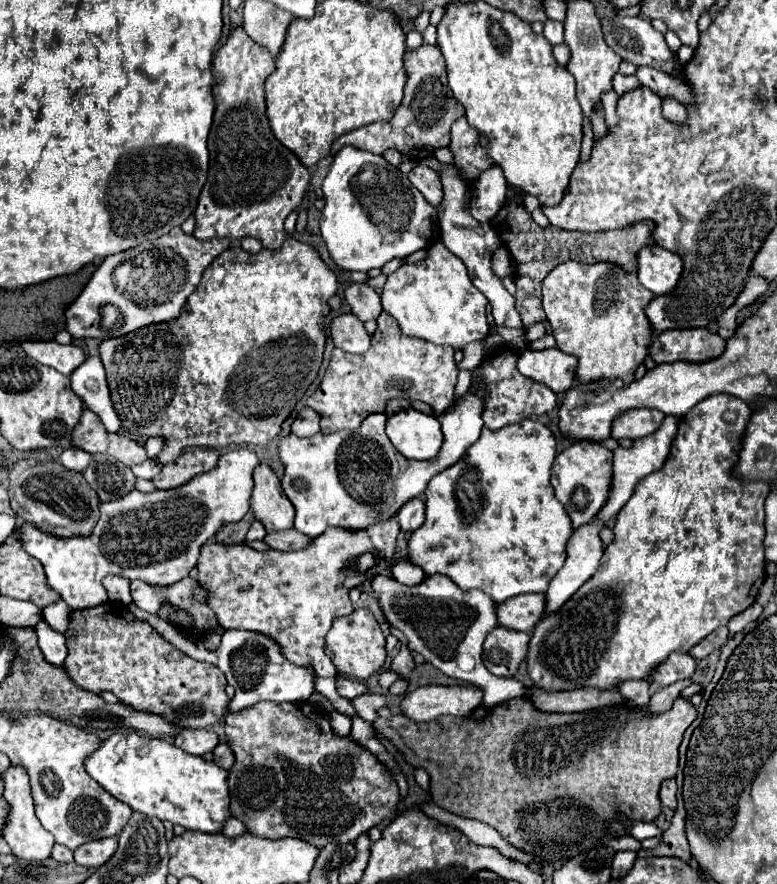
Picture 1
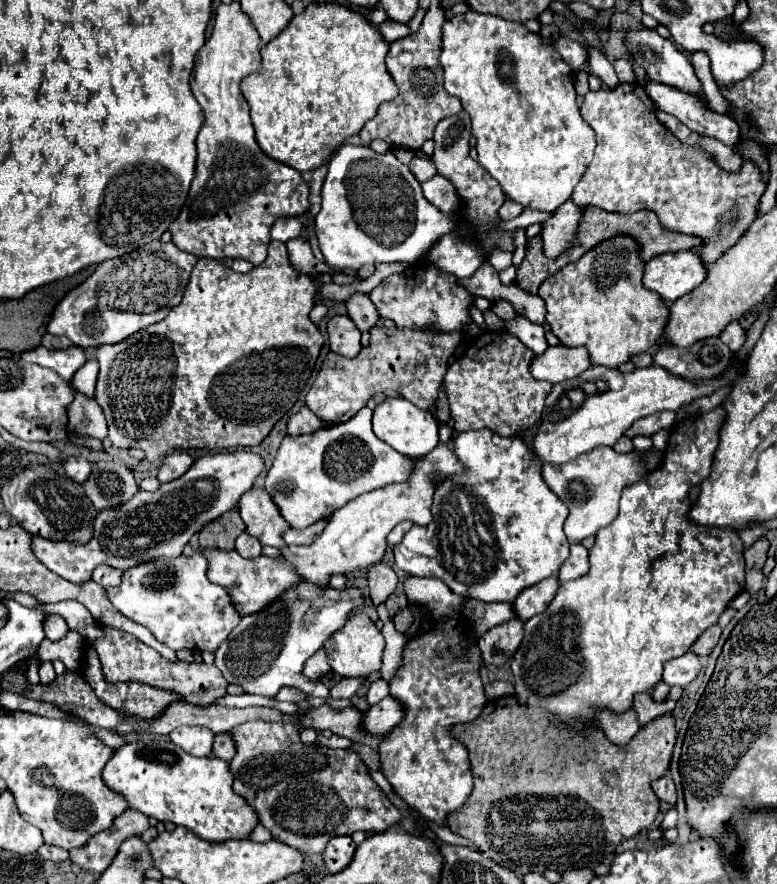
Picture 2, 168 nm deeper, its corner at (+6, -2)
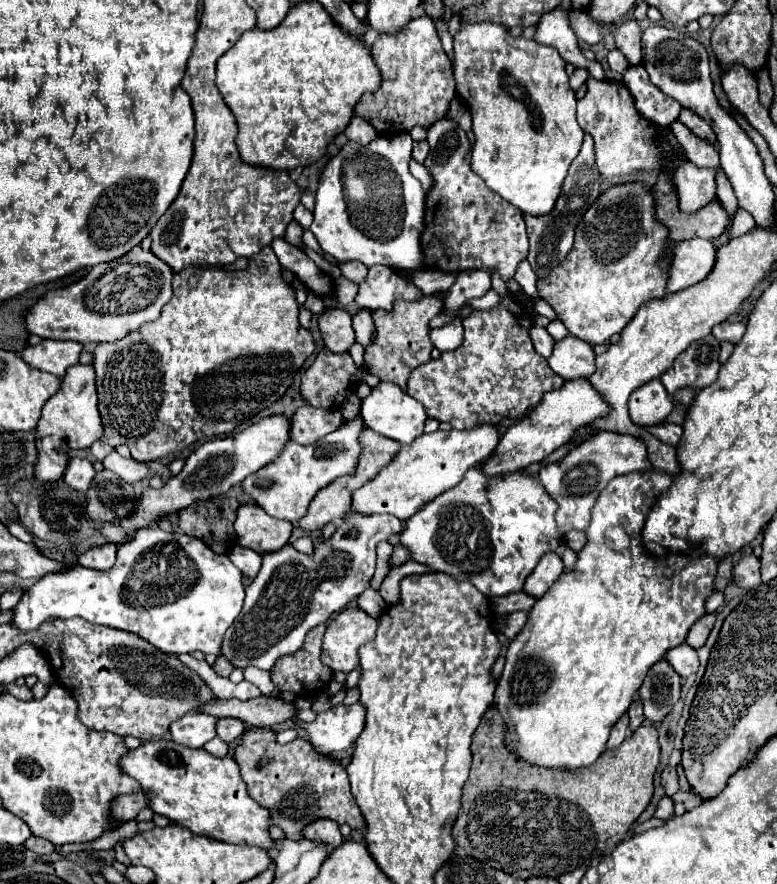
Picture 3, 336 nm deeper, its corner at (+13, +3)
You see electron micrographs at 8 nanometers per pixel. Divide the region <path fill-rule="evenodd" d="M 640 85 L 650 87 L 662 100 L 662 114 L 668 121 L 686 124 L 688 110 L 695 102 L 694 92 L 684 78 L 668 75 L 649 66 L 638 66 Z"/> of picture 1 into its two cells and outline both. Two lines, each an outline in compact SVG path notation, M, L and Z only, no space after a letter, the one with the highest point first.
M638 66L636 76L640 85L650 87L661 100L671 98L688 109L696 104L694 92L684 78L668 75L649 66Z
M671 98L662 99L662 114L666 116L668 121L677 124L686 124L688 110L688 108L685 108L677 100Z

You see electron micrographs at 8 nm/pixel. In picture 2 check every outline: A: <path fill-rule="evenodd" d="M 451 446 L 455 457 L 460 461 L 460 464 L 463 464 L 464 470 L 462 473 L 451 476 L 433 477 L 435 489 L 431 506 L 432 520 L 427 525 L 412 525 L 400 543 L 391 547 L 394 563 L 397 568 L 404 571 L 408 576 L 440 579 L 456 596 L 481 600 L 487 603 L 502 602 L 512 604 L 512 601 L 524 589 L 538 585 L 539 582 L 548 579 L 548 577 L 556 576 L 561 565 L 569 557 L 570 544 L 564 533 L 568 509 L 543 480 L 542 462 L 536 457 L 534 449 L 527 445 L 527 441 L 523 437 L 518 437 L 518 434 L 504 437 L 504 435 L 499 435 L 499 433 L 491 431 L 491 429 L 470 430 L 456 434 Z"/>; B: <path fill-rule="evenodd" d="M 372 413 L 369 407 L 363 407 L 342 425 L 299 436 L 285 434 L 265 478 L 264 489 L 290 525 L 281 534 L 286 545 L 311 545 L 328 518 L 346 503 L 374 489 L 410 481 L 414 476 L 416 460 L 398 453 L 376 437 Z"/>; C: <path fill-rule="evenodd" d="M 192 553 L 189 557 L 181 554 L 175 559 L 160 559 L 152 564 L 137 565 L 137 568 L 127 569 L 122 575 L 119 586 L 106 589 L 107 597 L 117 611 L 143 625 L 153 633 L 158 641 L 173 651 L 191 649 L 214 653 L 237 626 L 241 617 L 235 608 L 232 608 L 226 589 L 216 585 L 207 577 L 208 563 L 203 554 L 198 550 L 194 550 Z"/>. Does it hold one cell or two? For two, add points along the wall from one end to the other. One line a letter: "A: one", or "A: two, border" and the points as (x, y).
A: one
B: two, border (326, 520), (319, 520), (308, 527), (300, 529), (290, 528)
C: one

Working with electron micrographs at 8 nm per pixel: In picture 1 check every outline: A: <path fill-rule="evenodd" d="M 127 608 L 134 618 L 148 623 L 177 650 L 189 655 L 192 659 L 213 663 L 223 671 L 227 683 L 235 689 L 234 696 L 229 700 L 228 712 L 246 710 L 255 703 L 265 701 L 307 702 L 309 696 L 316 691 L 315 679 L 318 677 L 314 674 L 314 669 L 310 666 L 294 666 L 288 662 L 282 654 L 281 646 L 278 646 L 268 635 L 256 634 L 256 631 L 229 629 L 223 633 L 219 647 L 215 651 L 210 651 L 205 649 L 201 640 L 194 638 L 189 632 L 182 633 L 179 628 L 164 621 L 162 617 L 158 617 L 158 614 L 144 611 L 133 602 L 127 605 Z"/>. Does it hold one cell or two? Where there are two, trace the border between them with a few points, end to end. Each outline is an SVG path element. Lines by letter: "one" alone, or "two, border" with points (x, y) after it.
A: one

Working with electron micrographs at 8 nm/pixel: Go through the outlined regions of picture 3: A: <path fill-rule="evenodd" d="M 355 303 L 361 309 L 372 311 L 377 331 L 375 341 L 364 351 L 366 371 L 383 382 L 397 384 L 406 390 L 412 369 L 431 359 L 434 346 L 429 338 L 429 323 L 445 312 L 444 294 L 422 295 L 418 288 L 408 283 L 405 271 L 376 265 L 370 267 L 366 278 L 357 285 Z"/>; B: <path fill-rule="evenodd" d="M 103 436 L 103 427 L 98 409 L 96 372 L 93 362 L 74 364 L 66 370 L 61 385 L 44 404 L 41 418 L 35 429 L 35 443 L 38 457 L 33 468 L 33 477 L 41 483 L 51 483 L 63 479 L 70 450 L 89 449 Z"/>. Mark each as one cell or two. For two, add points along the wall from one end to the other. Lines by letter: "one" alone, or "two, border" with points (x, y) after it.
A: two, border (423, 295), (412, 300), (398, 298), (389, 310), (378, 308), (372, 311)
B: one

